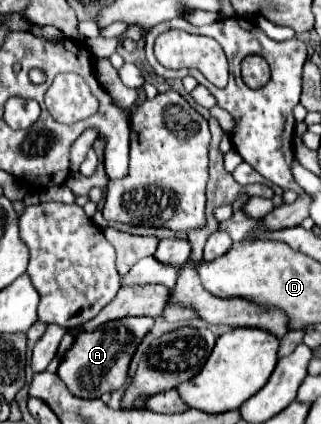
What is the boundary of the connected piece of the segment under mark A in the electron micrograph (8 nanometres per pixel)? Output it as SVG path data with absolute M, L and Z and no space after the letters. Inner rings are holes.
M146 317L114 319L110 323L102 323L102 327L96 327L92 333L78 335L74 345L62 357L58 377L66 383L72 395L80 395L82 399L98 399L102 393L112 393L120 389L126 383L132 355L152 327L154 319Z

